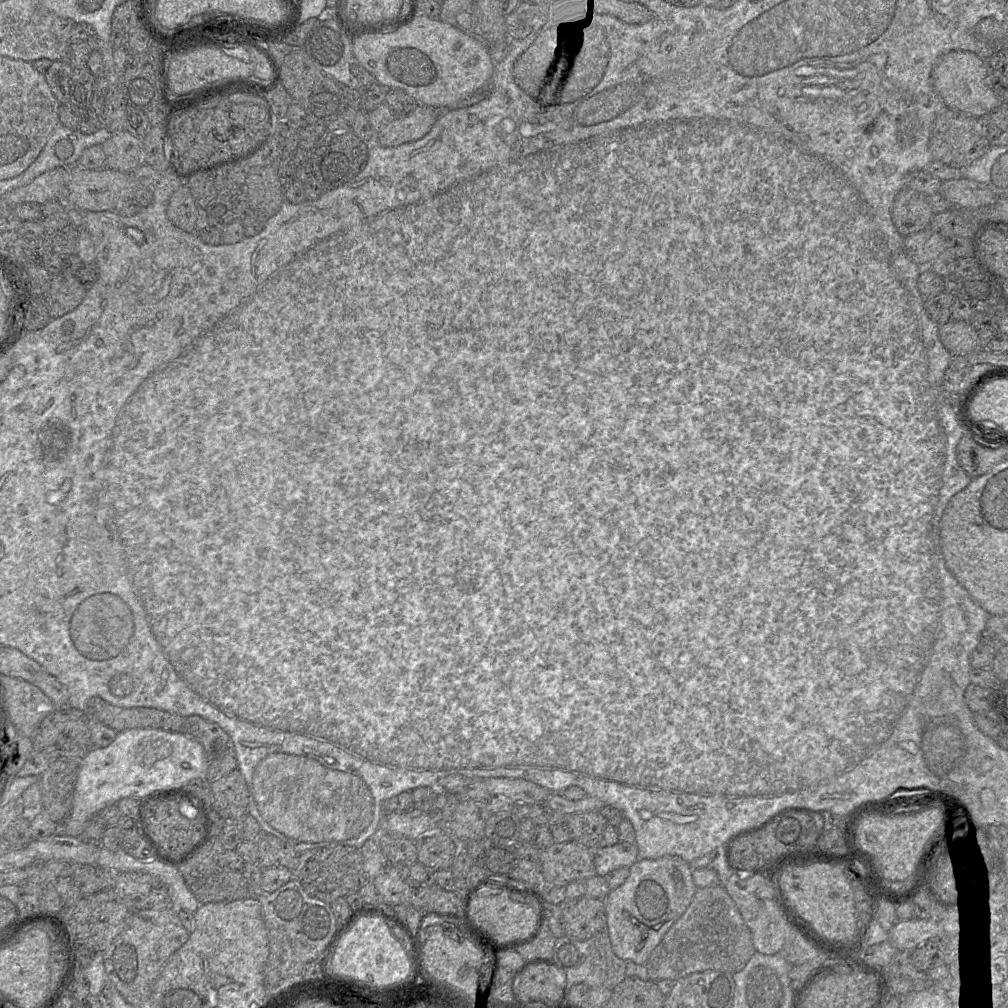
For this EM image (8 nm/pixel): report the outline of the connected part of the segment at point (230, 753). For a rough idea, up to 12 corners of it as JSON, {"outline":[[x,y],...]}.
{"outline":[[200,716],[182,732],[203,747],[210,782],[237,769],[230,736]]}

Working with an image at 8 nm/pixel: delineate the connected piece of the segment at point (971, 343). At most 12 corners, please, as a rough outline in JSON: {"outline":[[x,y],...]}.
{"outline":[[950,320],[939,335],[953,356],[983,346],[970,321]]}

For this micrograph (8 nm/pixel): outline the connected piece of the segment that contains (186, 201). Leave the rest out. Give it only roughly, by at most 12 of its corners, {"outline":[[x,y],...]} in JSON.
{"outline":[[185,183],[170,197],[166,215],[194,232],[198,208]]}

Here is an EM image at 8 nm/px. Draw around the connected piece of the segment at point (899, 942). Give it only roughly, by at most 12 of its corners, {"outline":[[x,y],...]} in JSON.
{"outline":[[898,920],[888,940],[912,951],[930,938],[942,936],[941,922]]}

